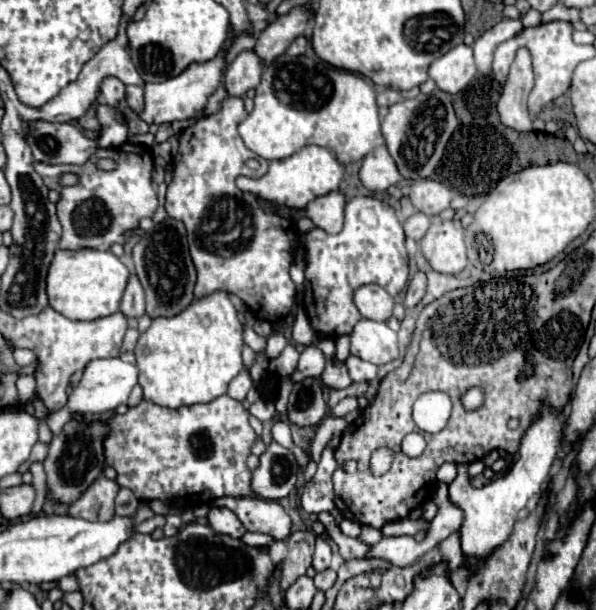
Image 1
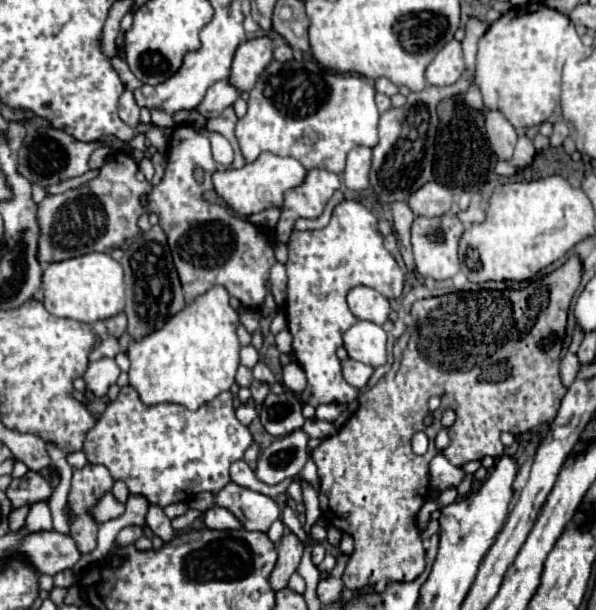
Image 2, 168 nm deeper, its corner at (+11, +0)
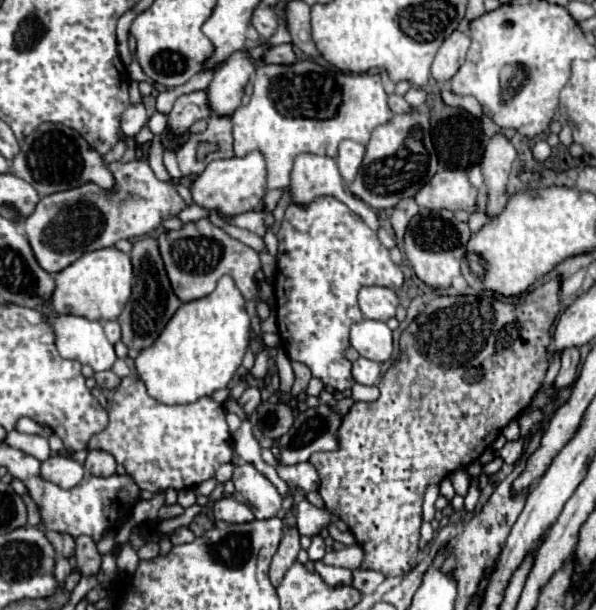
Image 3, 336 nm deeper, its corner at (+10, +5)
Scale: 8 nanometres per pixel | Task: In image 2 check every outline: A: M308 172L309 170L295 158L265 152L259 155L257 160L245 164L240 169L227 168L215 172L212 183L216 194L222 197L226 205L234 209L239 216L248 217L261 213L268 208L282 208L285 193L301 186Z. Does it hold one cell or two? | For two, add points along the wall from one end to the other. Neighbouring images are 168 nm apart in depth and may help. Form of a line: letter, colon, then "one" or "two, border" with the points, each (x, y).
A: one

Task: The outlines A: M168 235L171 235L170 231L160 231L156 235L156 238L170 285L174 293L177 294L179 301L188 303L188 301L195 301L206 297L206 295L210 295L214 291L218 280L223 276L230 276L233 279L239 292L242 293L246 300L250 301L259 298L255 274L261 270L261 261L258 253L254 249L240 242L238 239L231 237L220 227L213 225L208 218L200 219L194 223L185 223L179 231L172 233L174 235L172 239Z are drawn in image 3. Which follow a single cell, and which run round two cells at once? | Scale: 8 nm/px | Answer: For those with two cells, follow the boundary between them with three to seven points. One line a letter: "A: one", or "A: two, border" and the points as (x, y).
A: one

